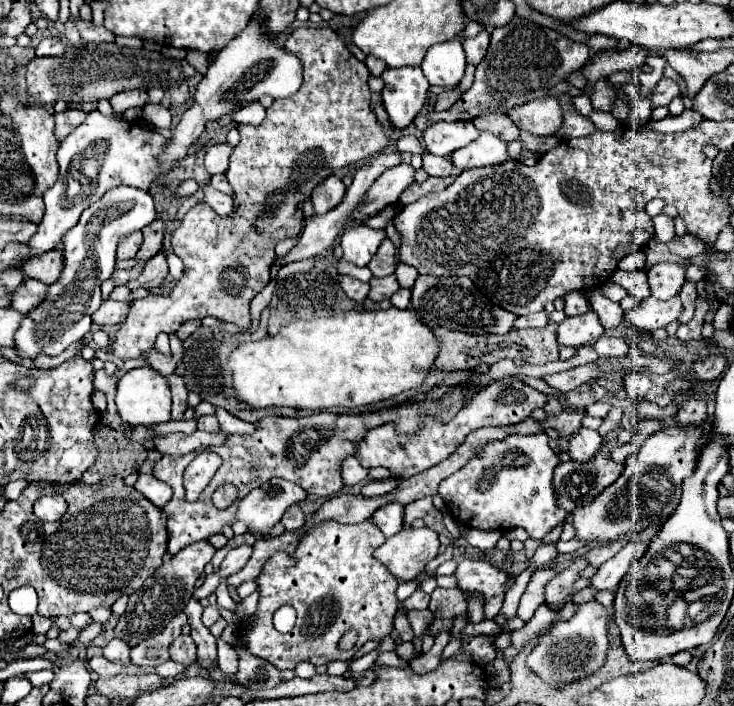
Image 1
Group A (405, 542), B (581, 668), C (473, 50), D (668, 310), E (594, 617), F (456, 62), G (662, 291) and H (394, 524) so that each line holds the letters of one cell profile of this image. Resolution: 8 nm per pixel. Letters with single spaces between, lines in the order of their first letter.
A
B E
C
D
F
G
H

